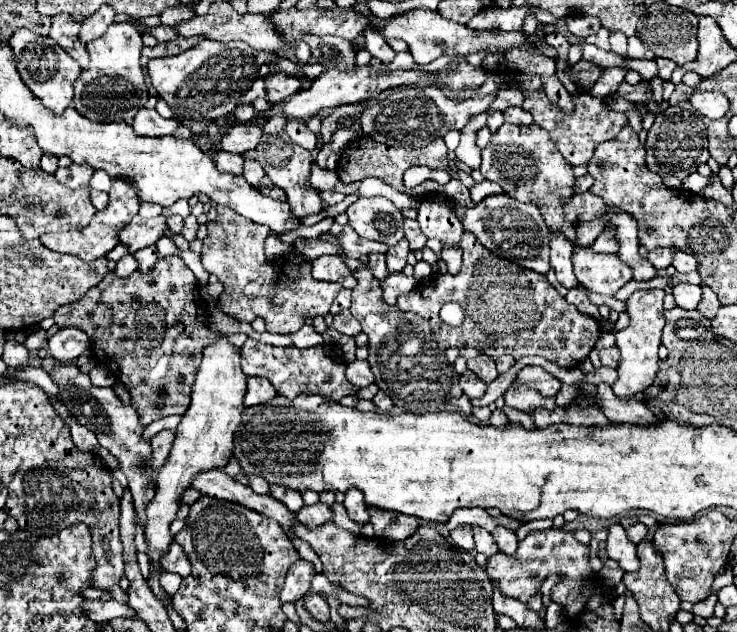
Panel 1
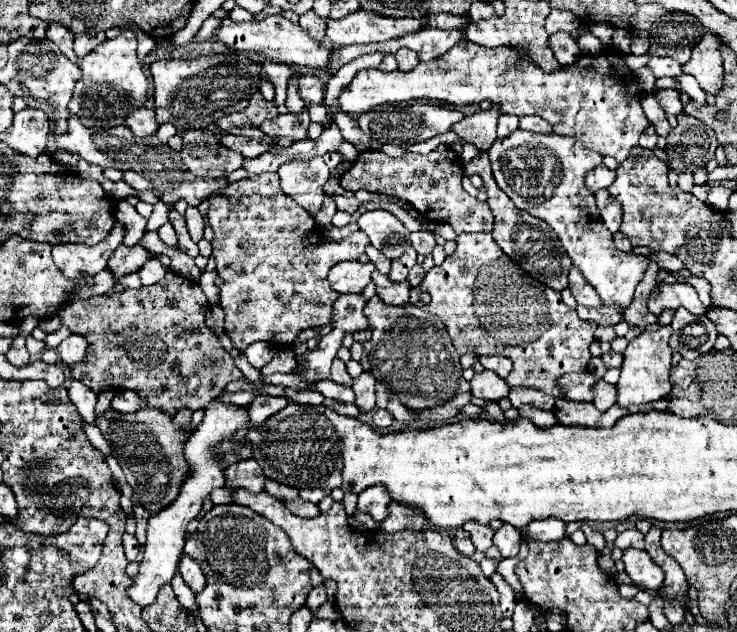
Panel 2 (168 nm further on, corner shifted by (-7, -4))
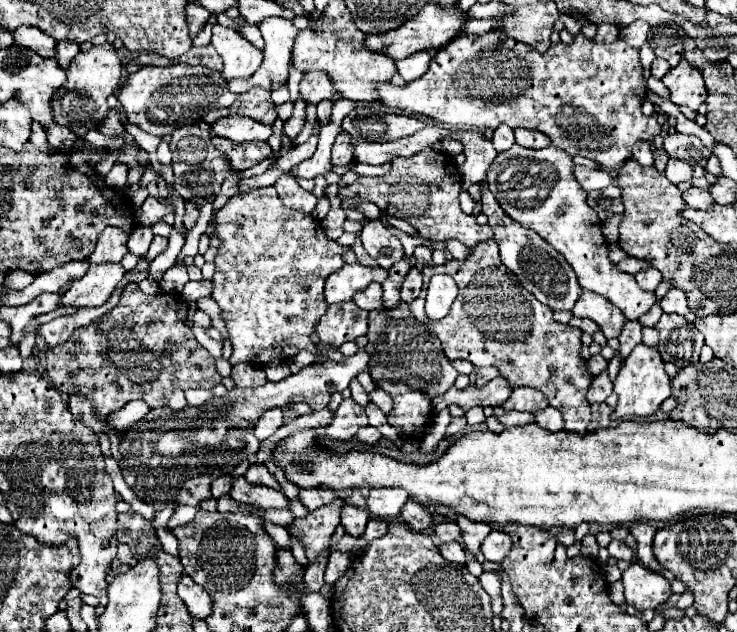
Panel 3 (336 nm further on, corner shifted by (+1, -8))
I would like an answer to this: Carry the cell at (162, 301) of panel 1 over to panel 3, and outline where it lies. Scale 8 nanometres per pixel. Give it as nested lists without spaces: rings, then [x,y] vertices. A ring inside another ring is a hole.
[[[128,284],[122,292],[122,298],[118,302],[118,306],[110,312],[106,312],[104,316],[100,316],[96,322],[92,322],[90,326],[82,326],[78,330],[72,332],[72,336],[68,338],[68,342],[60,344],[60,346],[54,346],[48,350],[48,358],[46,358],[46,370],[48,370],[48,376],[50,376],[50,382],[60,390],[60,392],[66,392],[66,394],[72,394],[76,392],[76,388],[80,388],[80,392],[84,392],[84,396],[88,396],[88,400],[92,400],[96,404],[96,416],[108,416],[110,412],[122,408],[126,402],[130,400],[144,400],[150,408],[162,408],[168,404],[168,398],[174,390],[188,390],[188,388],[208,388],[212,390],[216,384],[220,384],[222,376],[218,374],[216,370],[216,364],[214,364],[214,358],[206,352],[206,348],[202,348],[196,338],[194,338],[194,332],[190,326],[186,326],[180,318],[178,318],[178,304],[180,304],[180,298],[176,294],[170,294],[170,292],[164,292],[162,288],[158,290],[158,294],[152,294],[152,296],[146,296],[144,292],[138,290],[136,284]]]

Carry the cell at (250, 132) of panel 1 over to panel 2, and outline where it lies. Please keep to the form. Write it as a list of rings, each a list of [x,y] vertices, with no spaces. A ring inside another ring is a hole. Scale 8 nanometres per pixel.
[[[234,134],[222,136],[220,142],[226,148],[240,152],[244,158],[256,158],[256,156],[260,156],[260,154],[264,154],[272,148],[270,142],[258,142],[258,140],[252,140],[252,138],[246,138],[246,136],[234,136]]]

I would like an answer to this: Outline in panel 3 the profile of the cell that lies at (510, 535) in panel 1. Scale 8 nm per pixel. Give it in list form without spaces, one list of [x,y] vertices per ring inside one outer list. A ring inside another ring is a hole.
[[[492,530],[482,542],[482,554],[490,562],[502,562],[512,548],[512,538],[506,532]]]

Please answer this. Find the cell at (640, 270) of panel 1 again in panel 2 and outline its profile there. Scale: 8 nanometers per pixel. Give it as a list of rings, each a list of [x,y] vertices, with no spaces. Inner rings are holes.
[[[674,282],[673,284],[660,284],[660,292],[652,294],[648,300],[648,308],[652,314],[660,314],[662,310],[676,310],[686,308],[694,316],[706,314],[706,306],[700,302],[696,290],[690,284]]]

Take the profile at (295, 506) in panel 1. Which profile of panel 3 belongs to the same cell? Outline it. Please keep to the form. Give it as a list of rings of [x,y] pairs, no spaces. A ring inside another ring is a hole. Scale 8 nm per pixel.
[[[252,464],[248,468],[248,472],[244,474],[244,478],[248,478],[252,484],[264,484],[264,486],[268,486],[272,490],[280,490],[280,484],[276,482],[276,478],[262,464]]]

